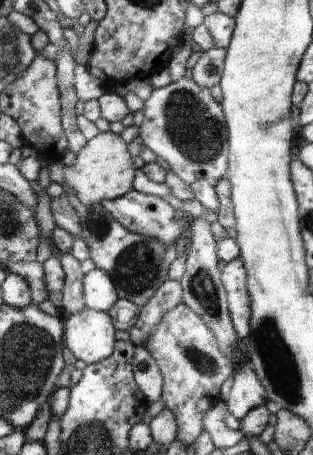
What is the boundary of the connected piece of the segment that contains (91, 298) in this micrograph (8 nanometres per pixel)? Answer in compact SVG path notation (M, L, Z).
M96 267L84 276L83 302L88 309L103 312L111 310L120 302L116 288L106 272Z

